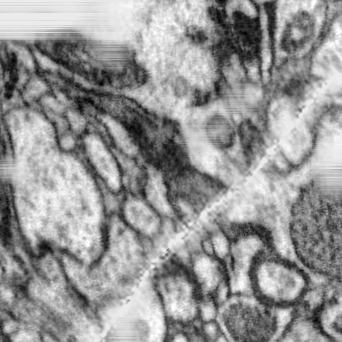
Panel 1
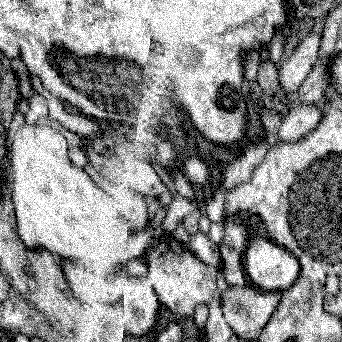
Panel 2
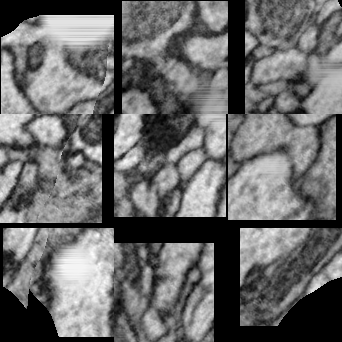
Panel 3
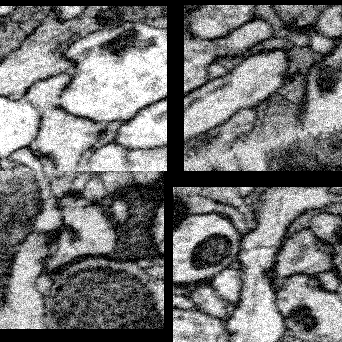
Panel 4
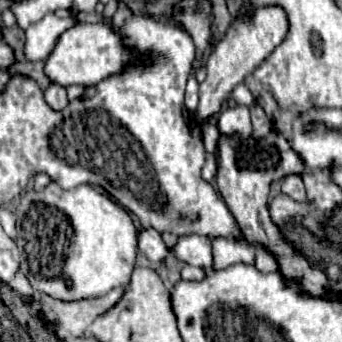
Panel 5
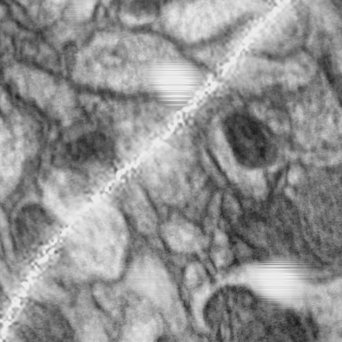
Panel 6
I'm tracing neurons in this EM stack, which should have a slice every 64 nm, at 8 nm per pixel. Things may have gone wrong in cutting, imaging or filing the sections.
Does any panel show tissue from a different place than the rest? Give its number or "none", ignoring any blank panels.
none

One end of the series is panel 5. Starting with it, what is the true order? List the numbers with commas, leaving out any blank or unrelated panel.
5, 6, 4, 3, 1, 2

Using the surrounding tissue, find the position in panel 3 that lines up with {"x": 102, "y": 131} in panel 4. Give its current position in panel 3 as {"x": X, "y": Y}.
{"x": 242, "y": 149}

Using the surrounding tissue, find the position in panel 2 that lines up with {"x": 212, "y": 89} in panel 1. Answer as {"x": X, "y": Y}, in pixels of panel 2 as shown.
{"x": 221, "y": 57}

